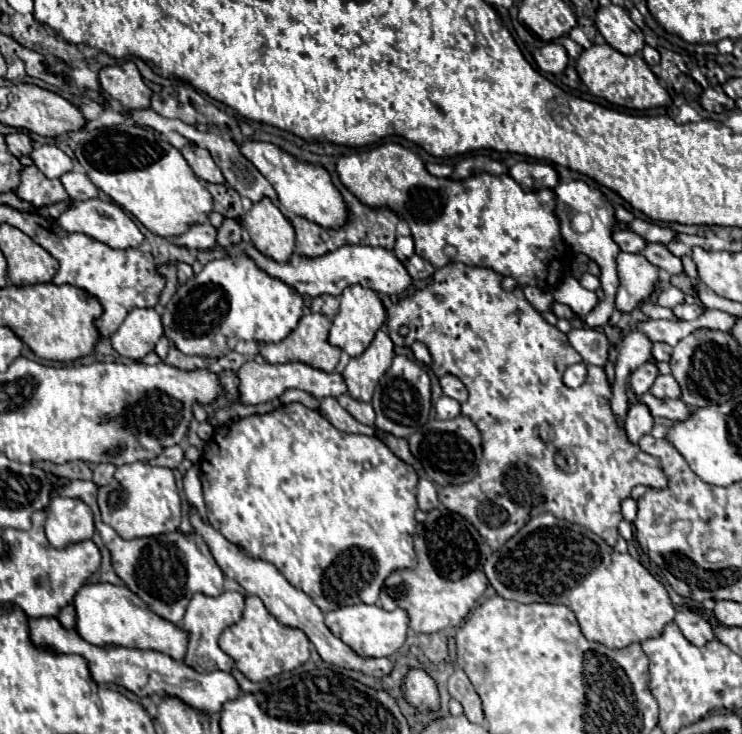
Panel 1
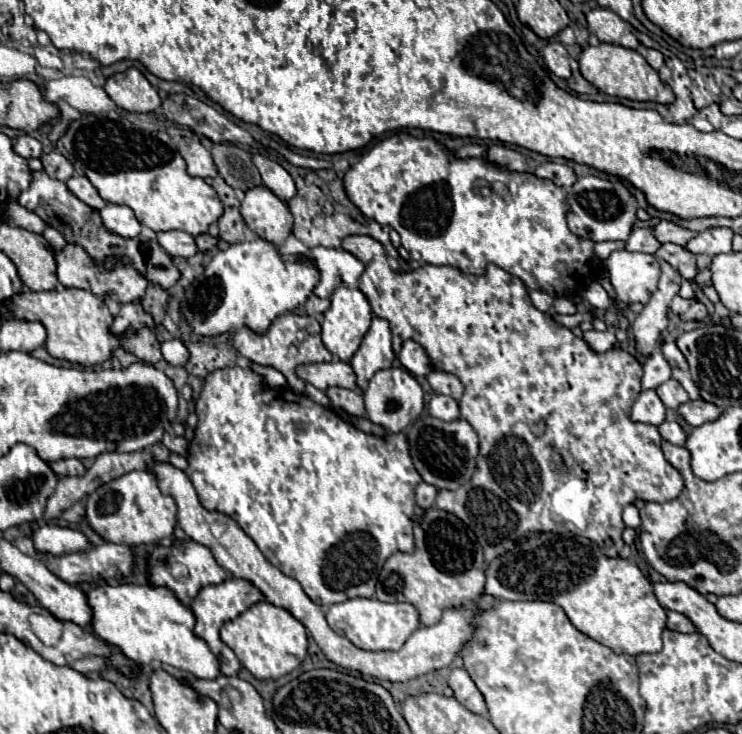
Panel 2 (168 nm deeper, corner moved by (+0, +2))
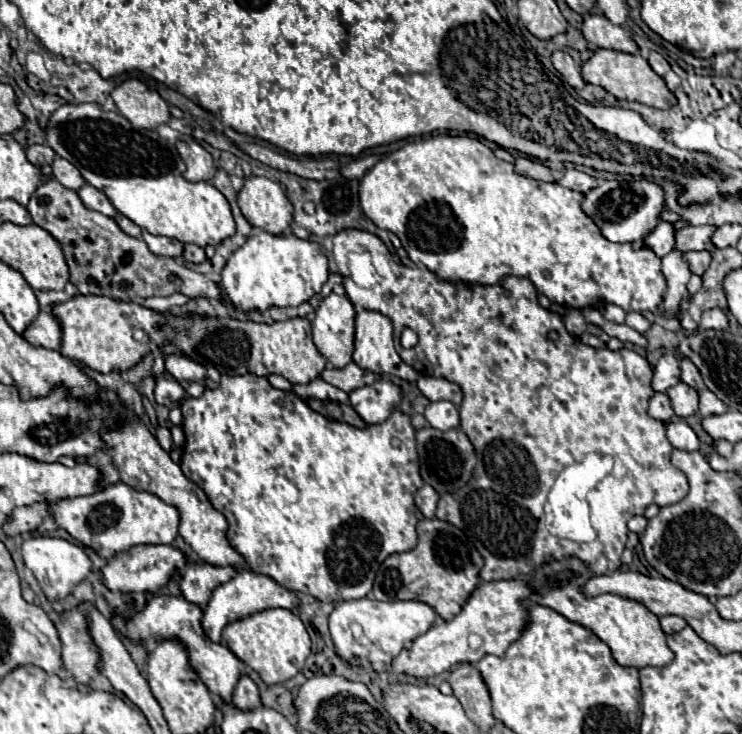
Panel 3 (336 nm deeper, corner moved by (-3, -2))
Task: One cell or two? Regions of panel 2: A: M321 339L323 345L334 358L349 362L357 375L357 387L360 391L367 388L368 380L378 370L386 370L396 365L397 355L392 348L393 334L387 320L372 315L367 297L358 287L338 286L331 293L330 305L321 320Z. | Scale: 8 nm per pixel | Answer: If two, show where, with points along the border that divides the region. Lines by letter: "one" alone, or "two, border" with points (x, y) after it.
A: two, border (373, 315), (358, 348), (352, 354), (349, 361)

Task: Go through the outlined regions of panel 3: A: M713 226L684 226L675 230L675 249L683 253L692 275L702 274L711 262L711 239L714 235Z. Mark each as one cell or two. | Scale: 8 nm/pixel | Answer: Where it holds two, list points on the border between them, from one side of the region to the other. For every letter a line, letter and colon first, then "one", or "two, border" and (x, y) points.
A: two, border (710, 251), (690, 250), (683, 253)

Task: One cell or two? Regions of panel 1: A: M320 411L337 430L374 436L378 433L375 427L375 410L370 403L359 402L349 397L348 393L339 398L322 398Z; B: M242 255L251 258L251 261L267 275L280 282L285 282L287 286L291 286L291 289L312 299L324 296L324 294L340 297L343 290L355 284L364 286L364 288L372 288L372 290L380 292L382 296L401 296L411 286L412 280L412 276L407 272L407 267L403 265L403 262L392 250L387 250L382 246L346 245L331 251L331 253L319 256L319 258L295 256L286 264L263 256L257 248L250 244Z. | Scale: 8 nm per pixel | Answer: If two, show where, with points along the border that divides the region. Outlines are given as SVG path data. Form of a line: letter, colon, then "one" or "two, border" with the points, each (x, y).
A: two, border (336, 398), (336, 401), (358, 421), (373, 425)
B: one

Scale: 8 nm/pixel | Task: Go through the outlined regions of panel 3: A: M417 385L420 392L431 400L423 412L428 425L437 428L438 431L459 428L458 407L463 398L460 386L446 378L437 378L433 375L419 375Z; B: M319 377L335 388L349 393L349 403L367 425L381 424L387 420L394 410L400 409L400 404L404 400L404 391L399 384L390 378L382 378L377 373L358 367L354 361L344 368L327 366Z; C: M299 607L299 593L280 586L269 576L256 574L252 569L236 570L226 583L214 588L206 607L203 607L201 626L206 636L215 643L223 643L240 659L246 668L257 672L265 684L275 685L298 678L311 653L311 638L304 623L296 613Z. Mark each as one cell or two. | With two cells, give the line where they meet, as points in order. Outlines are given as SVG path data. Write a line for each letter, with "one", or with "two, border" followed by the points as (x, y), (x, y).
A: two, border (431, 401), (445, 399), (451, 401), (457, 407)
B: two, border (381, 378), (364, 385), (348, 392)
C: two, border (295, 612), (286, 607), (269, 607), (231, 621), (221, 630), (221, 642)

